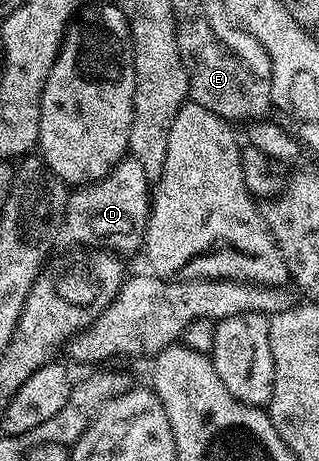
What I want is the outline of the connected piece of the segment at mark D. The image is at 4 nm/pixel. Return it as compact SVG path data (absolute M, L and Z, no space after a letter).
M124 159L104 179L75 188L66 204L66 214L62 220L61 232L71 241L71 246L87 249L109 249L112 253L127 255L143 248L146 240L146 221L150 217L152 182L144 175L144 167L133 159Z

